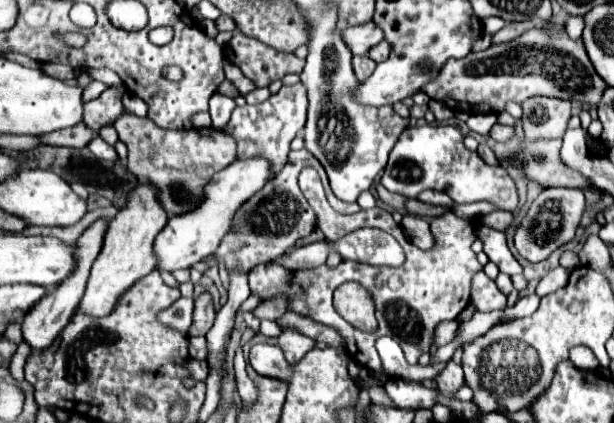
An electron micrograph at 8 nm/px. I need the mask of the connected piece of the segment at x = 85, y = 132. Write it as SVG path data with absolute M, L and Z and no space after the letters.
M80 122L80 126L72 126L72 128L64 128L64 130L56 130L50 134L40 136L44 144L50 146L70 146L70 148L84 148L90 140L92 140L94 132L88 130L88 126L84 126L84 122Z

